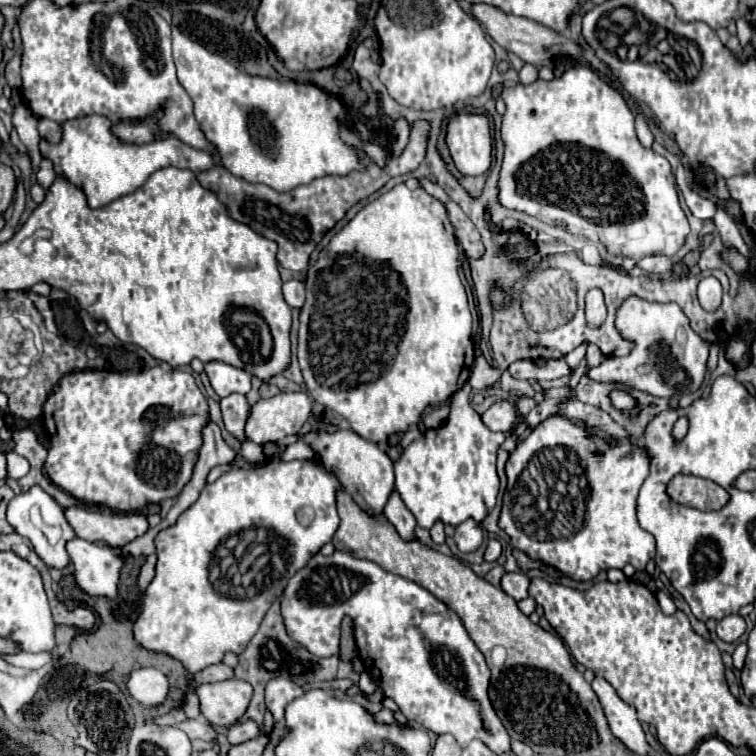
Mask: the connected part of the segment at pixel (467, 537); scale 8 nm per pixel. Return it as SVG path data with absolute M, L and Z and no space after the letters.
M465 520L455 528L455 542L461 552L475 552L483 544L483 530L475 520Z

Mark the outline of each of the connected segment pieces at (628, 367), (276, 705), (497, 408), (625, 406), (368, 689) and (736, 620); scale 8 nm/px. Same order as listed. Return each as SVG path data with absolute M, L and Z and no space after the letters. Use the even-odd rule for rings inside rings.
M631 296L619 306L615 328L619 330L621 338L633 342L633 350L627 356L607 358L597 368L587 370L587 376L591 376L595 382L625 384L661 398L691 394L701 386L707 374L711 344L703 342L703 338L695 334L689 318L677 304L647 302L643 298Z
M273 678L265 688L265 704L275 722L283 724L285 707L291 700L303 696L305 690L287 678Z
M499 400L481 418L493 432L505 432L517 424L517 408L509 400Z
M613 390L611 392L611 400L613 400L613 406L623 410L627 416L635 416L635 400L627 392Z
M363 672L363 674L361 674L361 678L359 678L359 690L361 690L363 694L367 694L367 696L375 694L377 684L375 684L375 680L369 676L369 672Z
M729 614L727 618L717 622L717 636L725 642L737 642L745 632L747 624L739 614Z

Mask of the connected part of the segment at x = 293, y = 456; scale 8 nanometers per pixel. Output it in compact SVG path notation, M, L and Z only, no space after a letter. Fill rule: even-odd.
M301 438L287 446L287 450L281 454L281 460L311 460L315 456L315 452L311 450L311 446L307 446L307 442L303 442Z

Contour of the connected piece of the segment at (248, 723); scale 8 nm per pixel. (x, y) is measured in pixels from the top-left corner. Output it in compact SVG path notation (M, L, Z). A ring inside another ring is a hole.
M243 720L243 722L237 722L229 728L227 732L227 738L229 742L235 746L235 744L243 744L247 742L249 738L255 738L259 734L259 726L253 722L253 720Z

